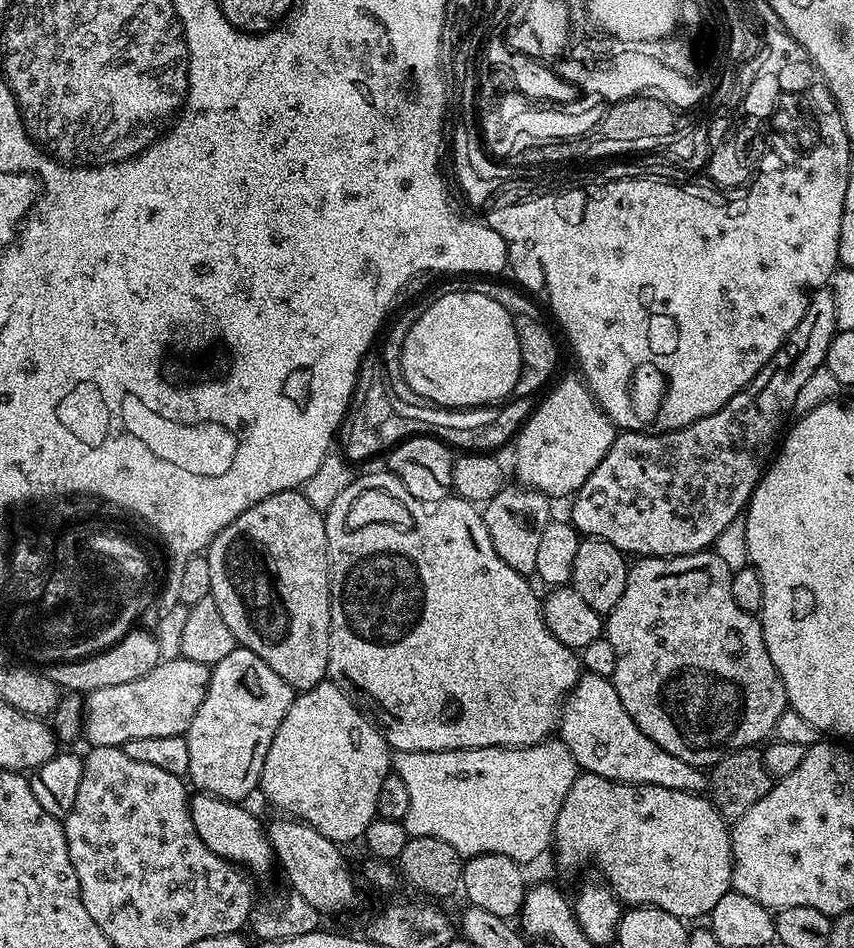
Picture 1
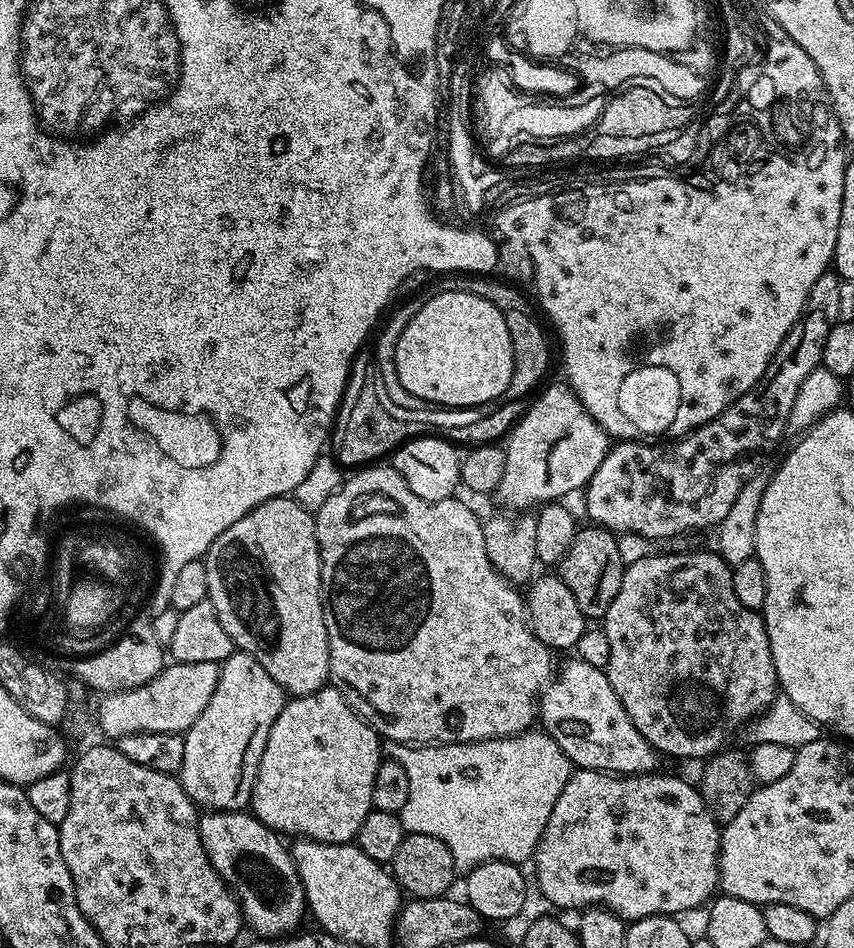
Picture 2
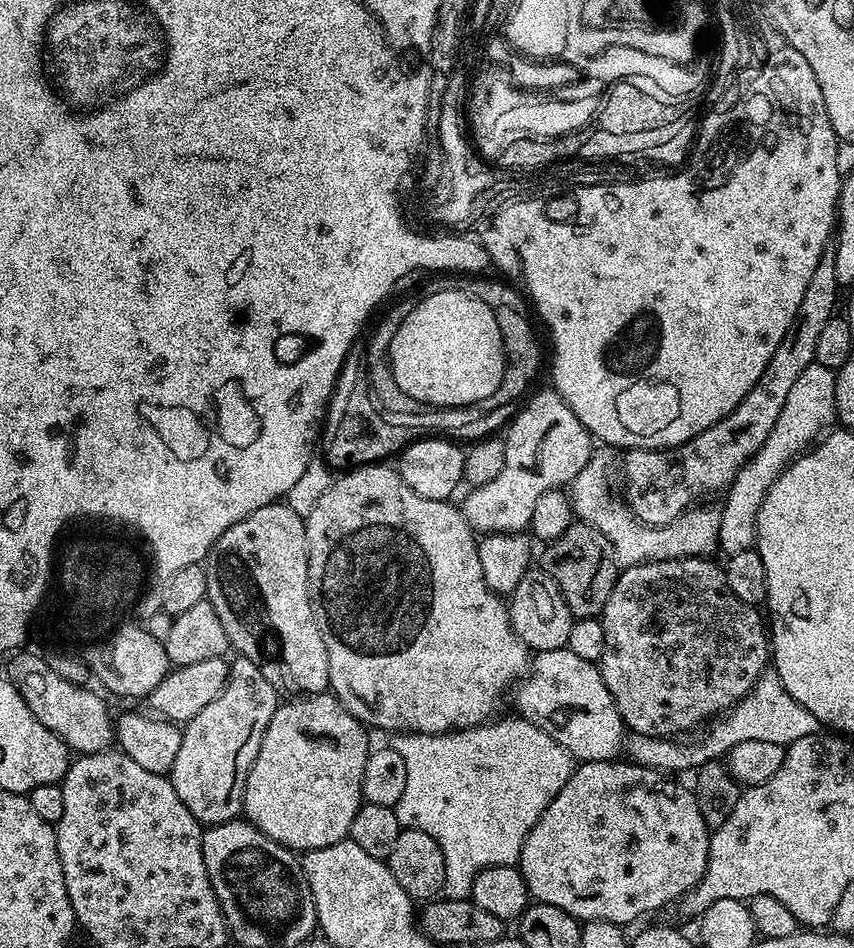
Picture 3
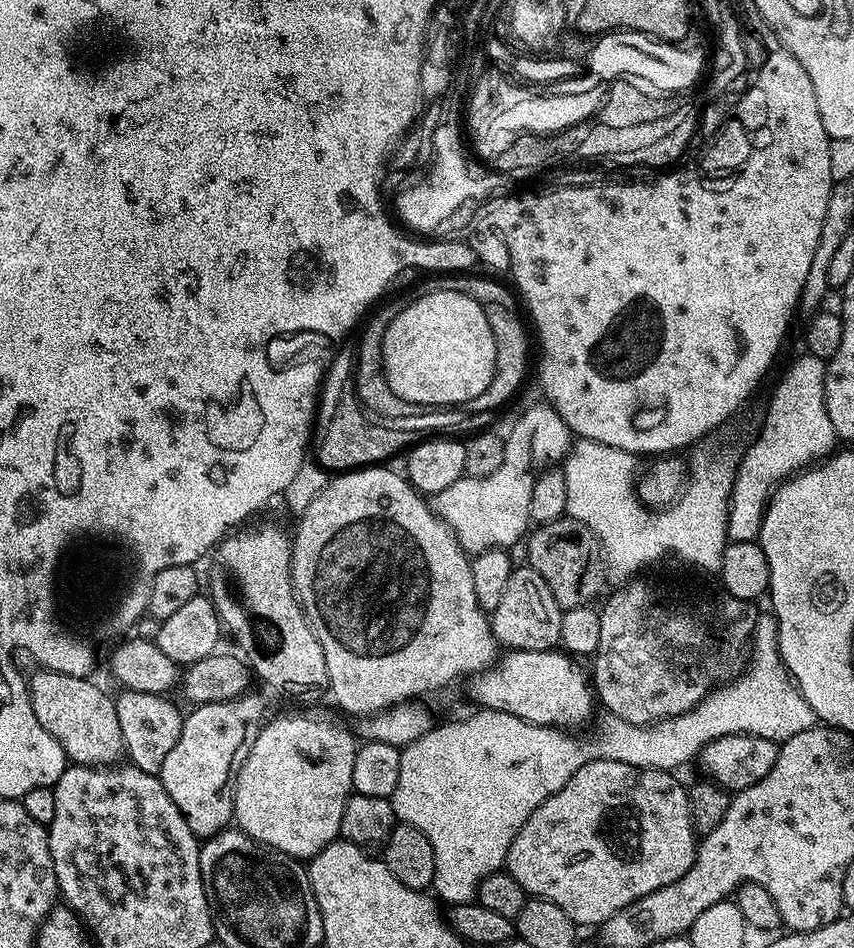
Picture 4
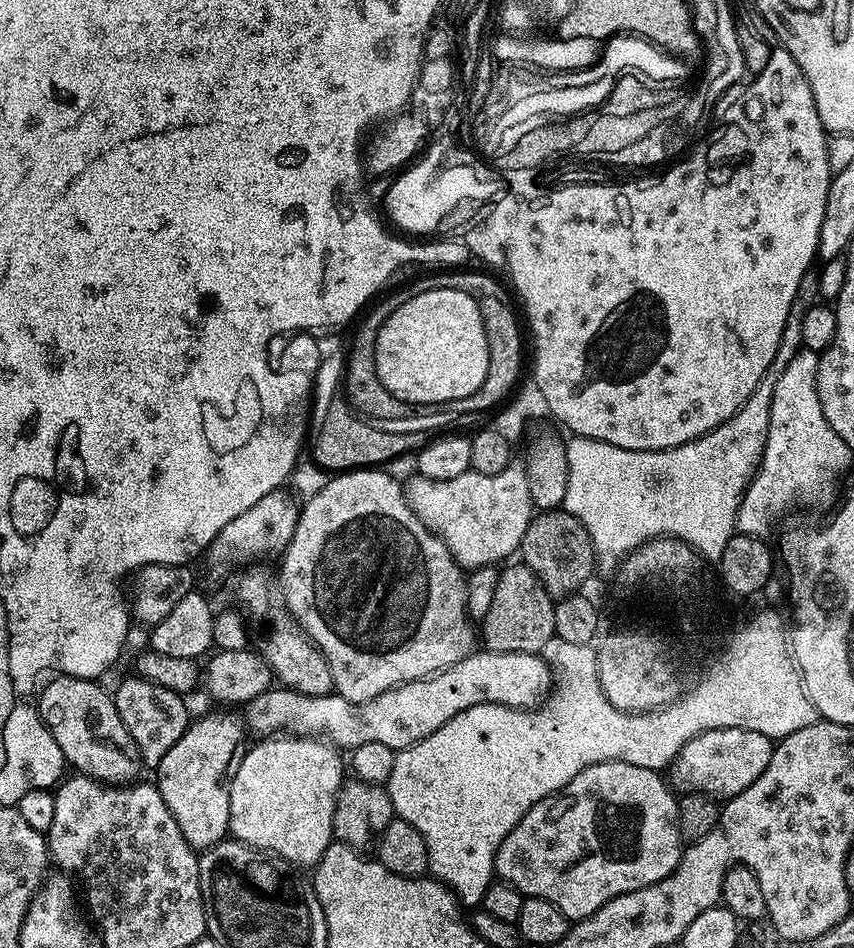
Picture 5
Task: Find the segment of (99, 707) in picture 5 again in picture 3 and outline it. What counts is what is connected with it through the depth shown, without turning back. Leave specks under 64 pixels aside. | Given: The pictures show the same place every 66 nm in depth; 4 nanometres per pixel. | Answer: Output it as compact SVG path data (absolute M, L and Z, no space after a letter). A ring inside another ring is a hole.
M26 671L24 677L18 680L18 687L28 709L34 714L36 723L46 726L56 736L64 741L73 753L102 752L111 749L114 744L114 722L108 718L108 708L100 696L95 696L88 686L73 684L71 680L48 672Z

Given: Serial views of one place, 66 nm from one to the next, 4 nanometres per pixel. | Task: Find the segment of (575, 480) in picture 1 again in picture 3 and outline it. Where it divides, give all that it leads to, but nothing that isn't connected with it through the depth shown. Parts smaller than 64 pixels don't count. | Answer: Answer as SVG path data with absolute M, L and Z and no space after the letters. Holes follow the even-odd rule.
M545 386L541 392L535 392L531 393L532 401L517 411L506 429L506 462L502 474L498 474L494 482L472 488L464 500L462 515L477 533L527 529L532 522L534 502L538 502L542 494L571 485L594 455L592 433L578 420L574 410L555 388Z

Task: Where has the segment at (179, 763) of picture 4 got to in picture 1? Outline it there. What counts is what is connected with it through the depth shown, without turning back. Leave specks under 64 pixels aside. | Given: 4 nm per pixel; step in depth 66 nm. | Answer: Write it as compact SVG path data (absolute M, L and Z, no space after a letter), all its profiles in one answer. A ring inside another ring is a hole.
M237 647L222 662L218 662L211 669L208 678L208 693L198 706L194 718L190 722L186 733L186 739L190 746L190 766L188 767L187 779L193 780L195 786L201 792L208 792L211 796L220 796L224 800L237 802L247 801L247 796L257 791L262 766L267 760L271 743L278 734L278 728L282 726L282 720L290 710L294 699L294 690L258 654L250 650Z

